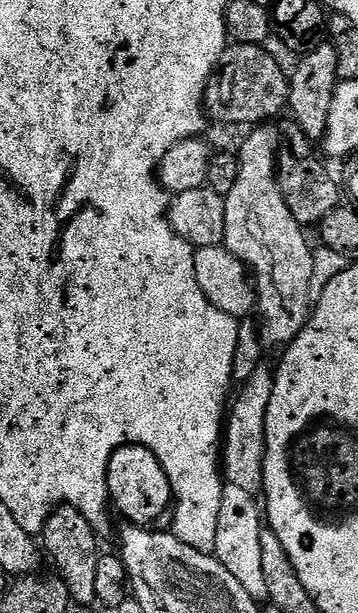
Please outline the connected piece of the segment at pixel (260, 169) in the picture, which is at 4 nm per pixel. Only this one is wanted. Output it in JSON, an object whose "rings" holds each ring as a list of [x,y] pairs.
{"rings":[[[256,125],[247,133],[249,135],[240,147],[240,172],[237,173],[232,188],[226,191],[226,233],[223,246],[227,247],[235,258],[244,260],[254,272],[254,283],[258,288],[258,315],[264,318],[263,342],[267,343],[269,339],[284,339],[290,344],[302,333],[304,327],[309,326],[314,310],[311,289],[314,276],[314,247],[308,244],[308,239],[304,236],[305,228],[291,212],[278,173],[276,177],[276,154],[280,155],[282,151],[279,130],[272,125]]]}

